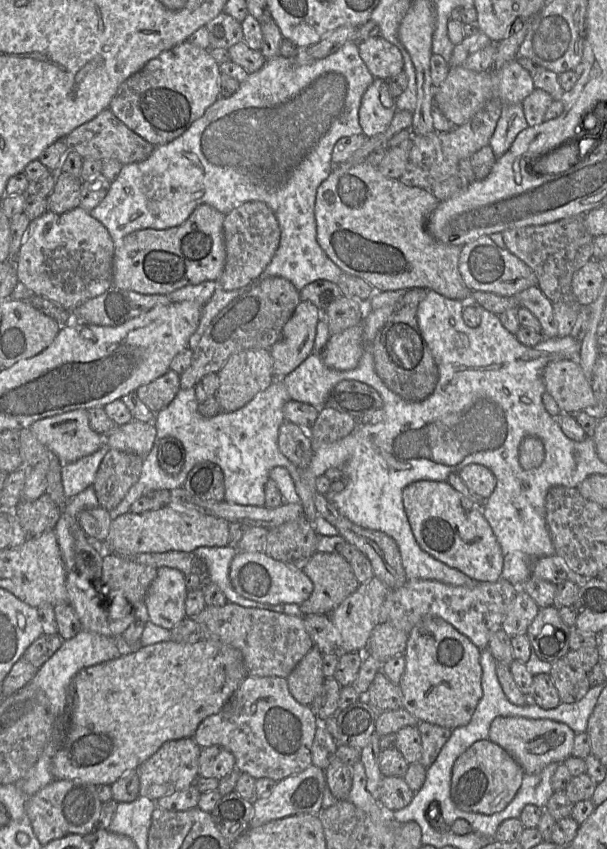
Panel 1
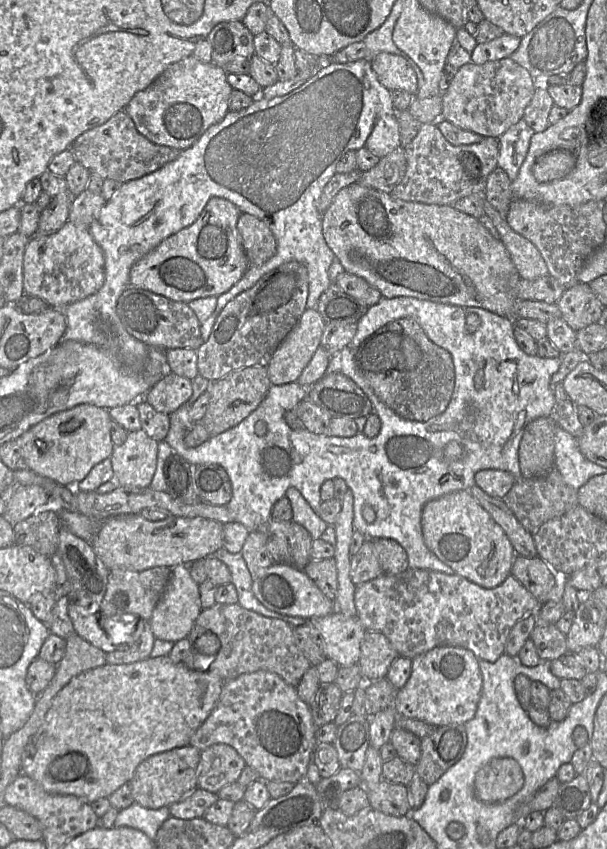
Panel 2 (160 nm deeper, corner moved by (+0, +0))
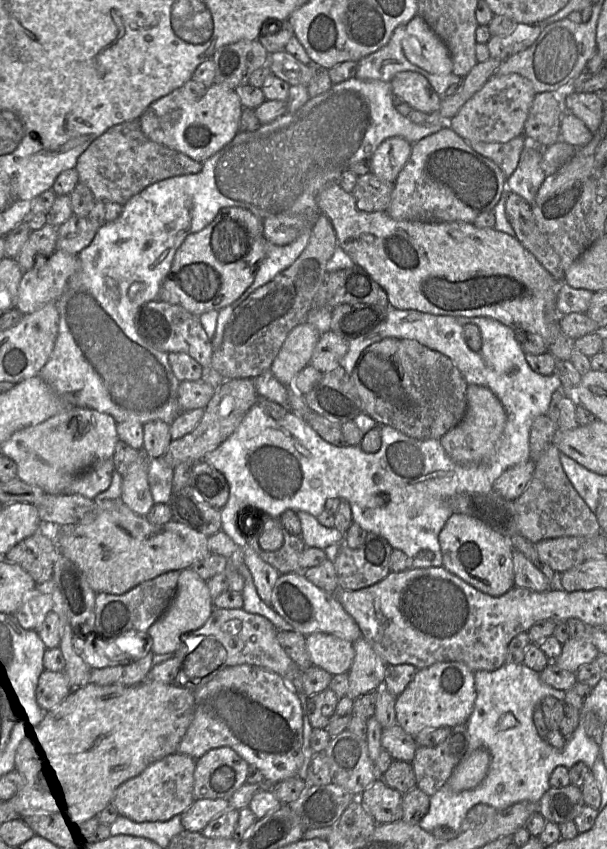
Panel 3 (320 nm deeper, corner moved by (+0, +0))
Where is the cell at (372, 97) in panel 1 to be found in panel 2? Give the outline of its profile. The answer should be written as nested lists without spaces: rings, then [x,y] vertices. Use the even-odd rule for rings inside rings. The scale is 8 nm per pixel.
[[[396,116],[380,117],[366,141],[366,147],[380,159],[400,147],[400,126]]]

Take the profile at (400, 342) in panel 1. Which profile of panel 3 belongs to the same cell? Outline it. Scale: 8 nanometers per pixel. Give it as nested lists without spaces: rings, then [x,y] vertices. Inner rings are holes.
[[[384,338],[379,342],[369,345],[358,357],[350,376],[360,398],[362,412],[373,418],[378,425],[391,426],[411,438],[418,440],[440,439],[445,433],[461,422],[467,411],[467,388],[469,384],[465,380],[463,374],[459,371],[450,358],[420,344],[415,340],[404,338]]]

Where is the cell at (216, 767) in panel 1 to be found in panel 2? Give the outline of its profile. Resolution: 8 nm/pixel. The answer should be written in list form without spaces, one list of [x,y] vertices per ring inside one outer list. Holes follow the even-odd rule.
[[[214,744],[200,752],[197,785],[217,793],[224,786],[236,783],[245,766],[245,761],[233,747]]]

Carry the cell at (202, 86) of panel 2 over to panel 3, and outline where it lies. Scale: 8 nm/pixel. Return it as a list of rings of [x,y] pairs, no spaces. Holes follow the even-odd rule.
[[[191,79],[152,102],[140,116],[139,122],[148,139],[204,163],[237,135],[242,111],[243,106],[234,89],[219,83],[205,86]]]

